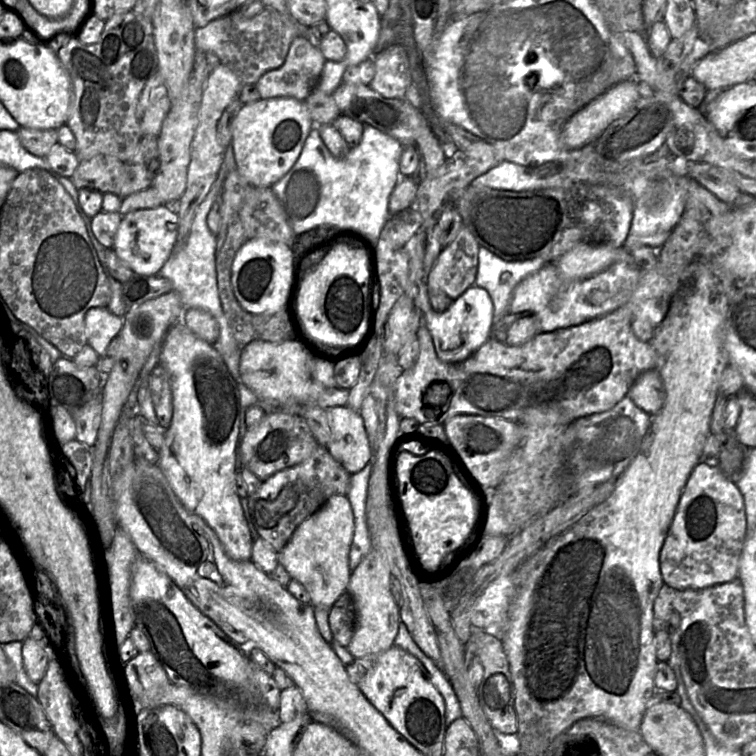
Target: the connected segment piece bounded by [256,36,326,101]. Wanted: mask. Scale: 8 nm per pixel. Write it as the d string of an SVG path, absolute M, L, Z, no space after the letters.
M307 36L296 37L290 45L284 63L264 73L256 82L260 98L291 97L304 101L316 87L325 62L319 47L311 43Z

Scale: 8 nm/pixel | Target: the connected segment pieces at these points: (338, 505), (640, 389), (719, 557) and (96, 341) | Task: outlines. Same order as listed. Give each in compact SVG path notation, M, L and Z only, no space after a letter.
M335 494L310 517L304 520L294 531L290 540L278 553L278 563L282 564L291 579L300 582L310 595L310 603L314 608L331 608L334 602L347 591L350 568L349 552L354 534L354 515L346 495Z
M657 370L642 373L632 385L629 393L632 401L651 417L656 415L664 405L664 384Z
M700 462L692 470L686 485L681 493L673 519L669 526L665 541L660 551L659 566L664 584L676 590L694 589L702 590L708 586L723 584L738 579L739 560L746 539L747 521L745 515L744 500L741 492L733 480L727 478L717 466L710 466L706 462Z
M93 307L85 314L87 344L101 356L110 341L119 335L123 327L123 317L109 311L107 307Z

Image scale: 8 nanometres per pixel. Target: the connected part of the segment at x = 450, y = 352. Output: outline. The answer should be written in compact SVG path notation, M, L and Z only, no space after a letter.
M421 283L416 297L412 299L432 336L436 354L440 360L447 363L461 362L492 336L494 317L492 299L487 290L474 284L453 300L445 311L436 312L429 303L428 289L427 285Z

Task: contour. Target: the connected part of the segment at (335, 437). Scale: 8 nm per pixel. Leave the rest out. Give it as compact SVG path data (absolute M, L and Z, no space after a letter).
M348 406L326 409L329 416L331 439L327 449L351 475L372 462L373 450L358 411Z

